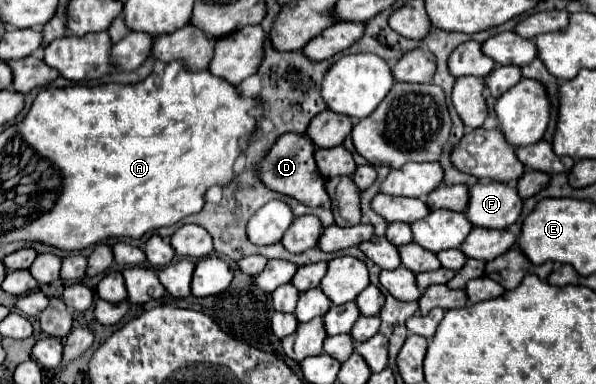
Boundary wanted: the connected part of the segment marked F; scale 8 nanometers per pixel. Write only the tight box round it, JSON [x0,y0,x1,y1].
[467,183,523,229]

